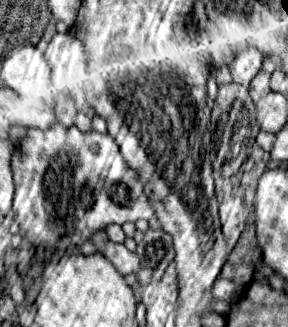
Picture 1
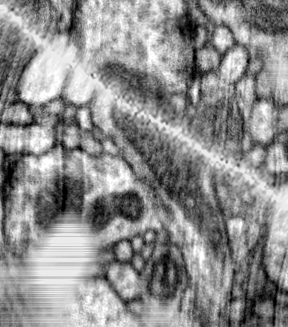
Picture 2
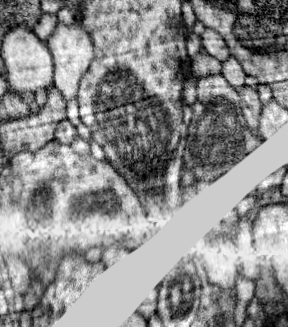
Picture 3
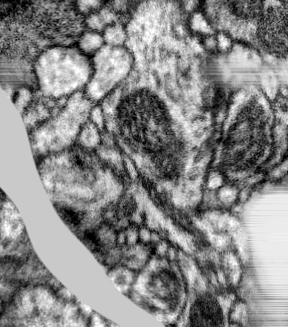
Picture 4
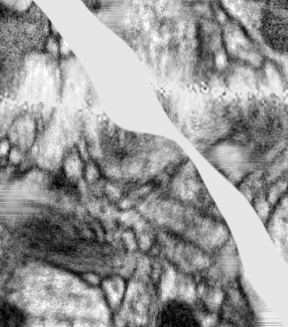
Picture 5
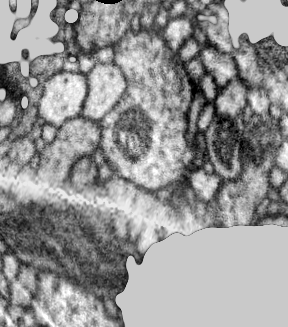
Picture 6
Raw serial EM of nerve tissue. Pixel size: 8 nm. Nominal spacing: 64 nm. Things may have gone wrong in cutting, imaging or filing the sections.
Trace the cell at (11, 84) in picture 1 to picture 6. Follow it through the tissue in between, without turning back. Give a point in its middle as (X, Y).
(64, 96)

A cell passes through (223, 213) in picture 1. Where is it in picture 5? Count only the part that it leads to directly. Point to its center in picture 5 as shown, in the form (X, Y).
(213, 299)

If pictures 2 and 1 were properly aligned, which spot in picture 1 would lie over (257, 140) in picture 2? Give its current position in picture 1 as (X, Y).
(268, 127)

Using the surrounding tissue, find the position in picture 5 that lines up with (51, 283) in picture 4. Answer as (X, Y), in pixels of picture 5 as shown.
(71, 267)

